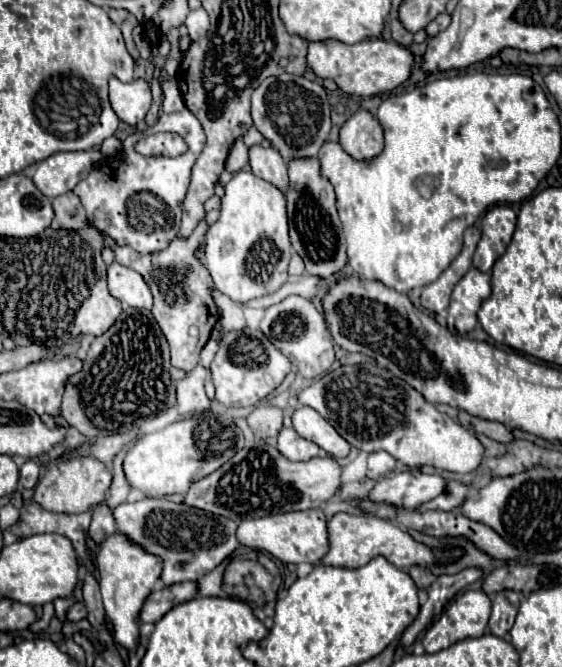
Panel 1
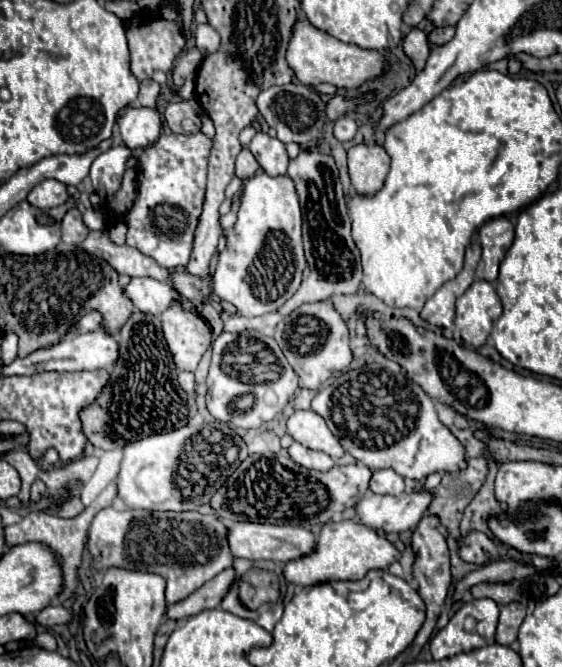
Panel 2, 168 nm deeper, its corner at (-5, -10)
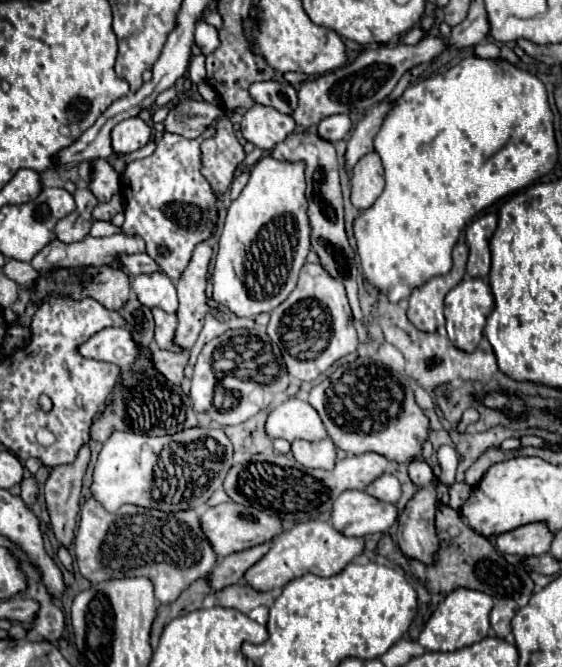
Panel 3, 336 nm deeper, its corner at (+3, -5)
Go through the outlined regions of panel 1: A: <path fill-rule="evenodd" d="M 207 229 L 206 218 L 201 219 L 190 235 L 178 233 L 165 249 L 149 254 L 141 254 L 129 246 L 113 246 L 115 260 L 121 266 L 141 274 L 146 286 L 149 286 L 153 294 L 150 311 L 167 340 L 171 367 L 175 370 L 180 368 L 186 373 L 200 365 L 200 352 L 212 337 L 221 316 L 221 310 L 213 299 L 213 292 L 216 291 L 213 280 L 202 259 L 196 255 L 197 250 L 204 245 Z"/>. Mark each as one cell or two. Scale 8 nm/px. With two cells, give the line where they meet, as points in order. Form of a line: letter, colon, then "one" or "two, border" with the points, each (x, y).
A: one

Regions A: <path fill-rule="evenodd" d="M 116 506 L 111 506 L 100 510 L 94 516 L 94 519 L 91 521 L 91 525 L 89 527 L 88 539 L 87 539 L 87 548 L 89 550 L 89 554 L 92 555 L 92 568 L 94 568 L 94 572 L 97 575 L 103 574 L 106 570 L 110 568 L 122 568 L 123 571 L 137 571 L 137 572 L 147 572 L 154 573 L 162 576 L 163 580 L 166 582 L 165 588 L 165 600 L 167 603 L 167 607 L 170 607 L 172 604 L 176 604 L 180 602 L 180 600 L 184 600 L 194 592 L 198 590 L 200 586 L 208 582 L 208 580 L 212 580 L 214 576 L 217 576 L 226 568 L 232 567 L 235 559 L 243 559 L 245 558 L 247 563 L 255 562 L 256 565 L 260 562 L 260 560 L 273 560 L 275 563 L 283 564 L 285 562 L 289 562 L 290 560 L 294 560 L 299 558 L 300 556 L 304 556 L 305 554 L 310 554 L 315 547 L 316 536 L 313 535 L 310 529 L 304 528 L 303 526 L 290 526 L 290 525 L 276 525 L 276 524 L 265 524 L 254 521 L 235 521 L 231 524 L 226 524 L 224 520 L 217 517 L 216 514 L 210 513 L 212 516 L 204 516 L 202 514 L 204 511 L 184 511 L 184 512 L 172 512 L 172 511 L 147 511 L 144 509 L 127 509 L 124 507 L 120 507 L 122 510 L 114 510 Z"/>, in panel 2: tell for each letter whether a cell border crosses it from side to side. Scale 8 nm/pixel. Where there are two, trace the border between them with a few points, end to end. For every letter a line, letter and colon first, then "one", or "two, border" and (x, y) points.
A: two, border (228, 524), (226, 527), (226, 543), (234, 559)

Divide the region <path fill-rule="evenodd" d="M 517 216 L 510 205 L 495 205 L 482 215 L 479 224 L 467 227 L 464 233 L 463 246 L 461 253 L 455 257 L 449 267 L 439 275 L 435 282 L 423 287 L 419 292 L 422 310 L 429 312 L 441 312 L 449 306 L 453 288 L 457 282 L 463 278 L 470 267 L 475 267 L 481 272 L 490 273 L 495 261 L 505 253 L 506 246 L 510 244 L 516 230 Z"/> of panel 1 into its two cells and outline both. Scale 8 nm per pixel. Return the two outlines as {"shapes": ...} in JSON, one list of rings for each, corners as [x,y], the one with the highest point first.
{"shapes":[[[[495,205],[479,220],[481,240],[477,243],[472,267],[490,273],[495,261],[505,253],[516,230],[517,216],[510,205]]],[[[474,225],[465,229],[461,253],[449,263],[449,267],[446,267],[435,282],[431,282],[419,292],[422,310],[441,312],[449,306],[453,288],[472,267],[472,258],[480,240],[479,226]]]]}

